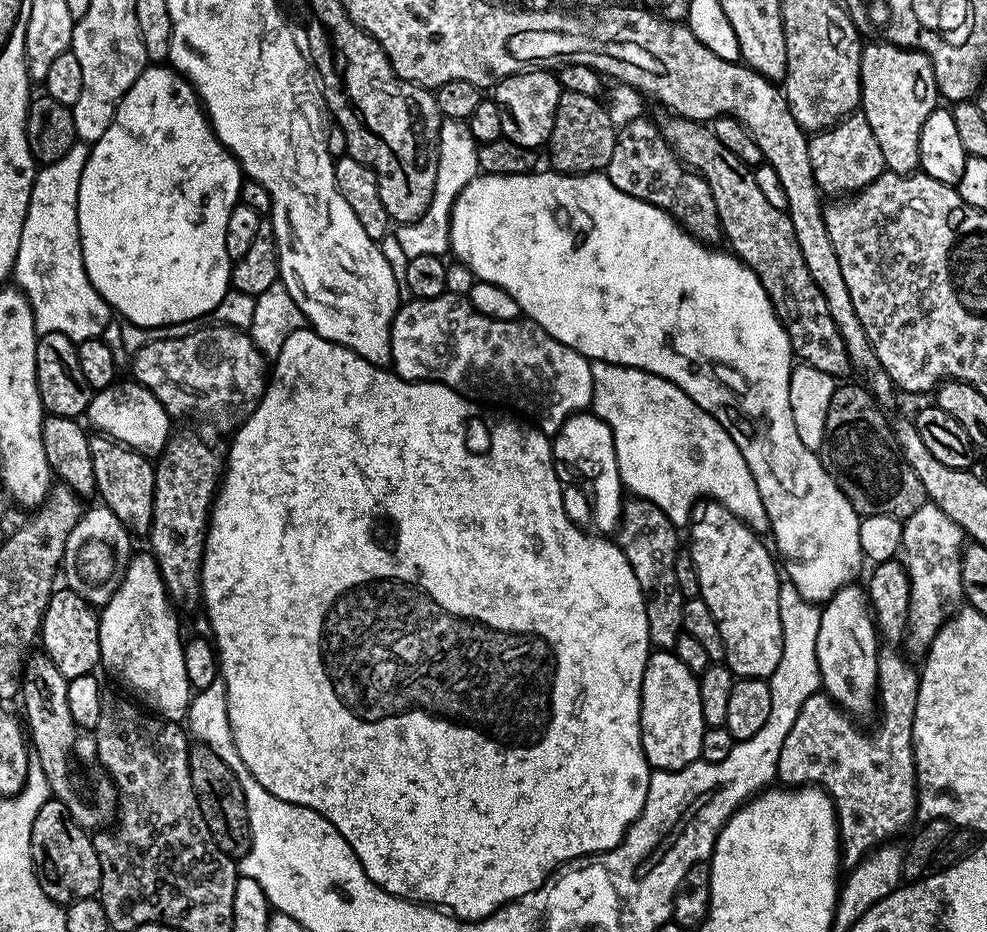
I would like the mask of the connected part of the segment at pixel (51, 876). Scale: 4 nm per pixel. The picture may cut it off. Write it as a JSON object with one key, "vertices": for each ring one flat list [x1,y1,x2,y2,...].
{"vertices":[[49,798,38,810,30,834,32,867,46,894,61,906,73,904,75,900,96,896,100,891,100,859,92,845,92,836,62,806,62,802]]}

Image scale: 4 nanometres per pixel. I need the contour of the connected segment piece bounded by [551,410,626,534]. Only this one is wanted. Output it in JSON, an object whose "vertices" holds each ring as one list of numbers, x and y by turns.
{"vertices":[[591,410,574,412,570,418,566,418,563,426,556,431,555,436,551,437,552,458,561,469,568,472,576,472,576,476,588,487,588,496,592,499,592,520,596,523,595,531,600,534,612,534,620,527,620,516,624,512,626,503,626,489,620,480,618,470,618,458,614,450,614,434,606,421,597,416]]}

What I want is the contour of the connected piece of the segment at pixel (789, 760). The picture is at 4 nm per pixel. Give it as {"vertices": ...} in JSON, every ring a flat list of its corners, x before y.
{"vertices":[[893,558,875,565,871,569,872,577,866,583,870,611,879,639,883,641,876,657,880,729,863,732,855,728,853,717,835,704,831,696,818,691,802,702,798,719,790,734,786,734,786,742,782,742,782,754,778,754,776,774,781,785,815,786,823,788,832,797,836,822,840,826,840,854,848,866,859,862,872,849,895,841,896,835,918,816,912,731,920,673,908,665,909,657,892,645,905,639,912,593,909,569,898,560]]}

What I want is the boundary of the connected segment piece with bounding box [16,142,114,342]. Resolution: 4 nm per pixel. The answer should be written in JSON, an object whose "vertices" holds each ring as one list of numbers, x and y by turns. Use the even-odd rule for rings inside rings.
{"vertices":[[77,142,58,162,45,164,37,171,16,259,16,268,25,268,25,278,32,280,32,289,27,289,26,295,36,316,37,333,61,332,77,342,103,337,104,328,114,316,94,290,80,249,78,186,89,151,89,145]]}

